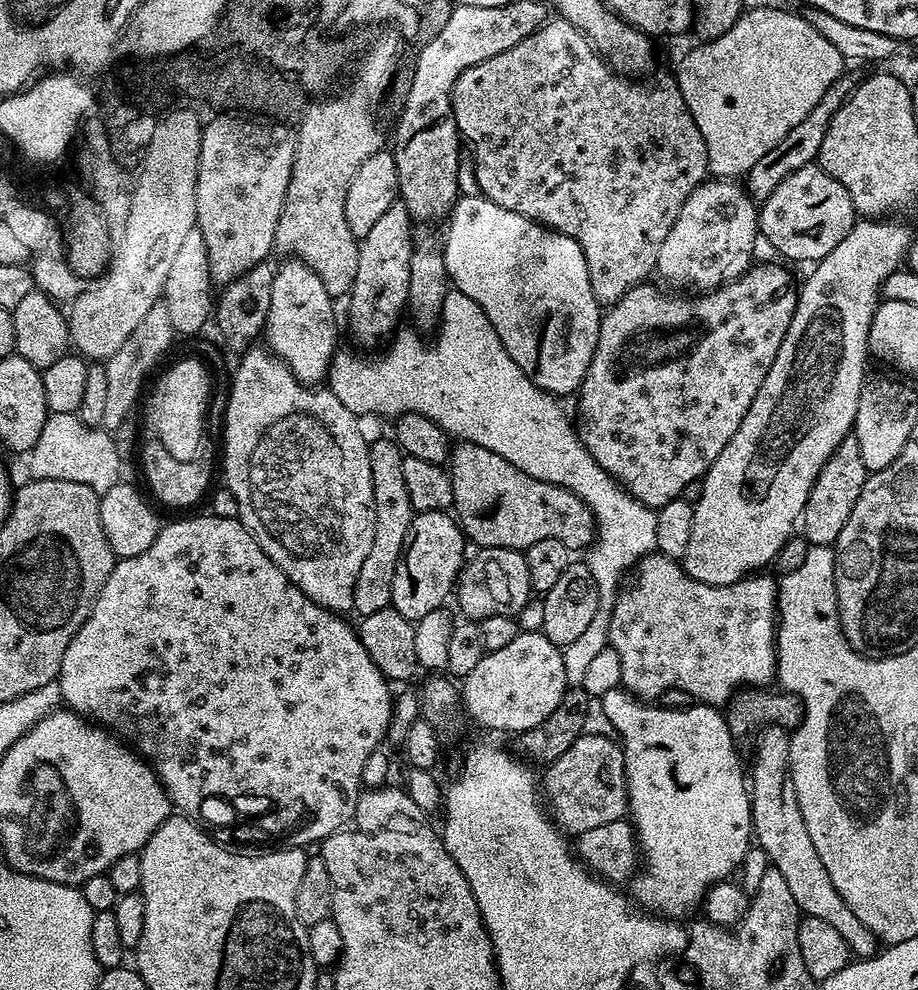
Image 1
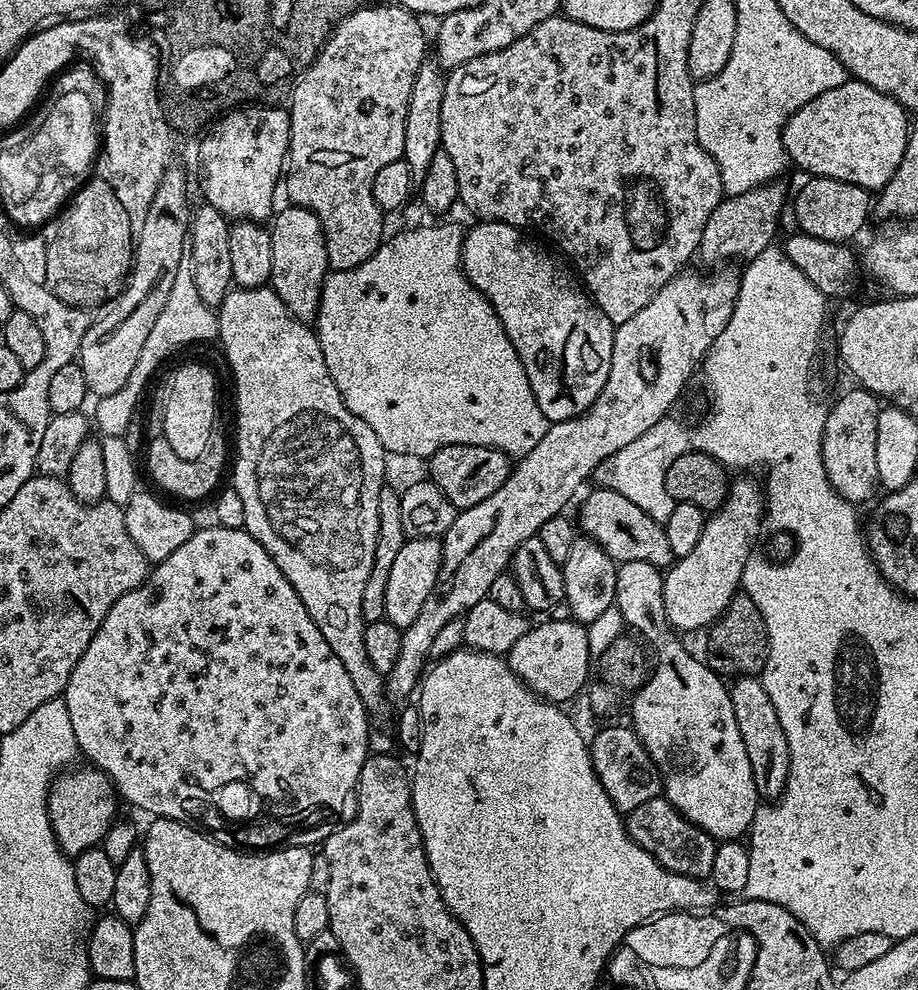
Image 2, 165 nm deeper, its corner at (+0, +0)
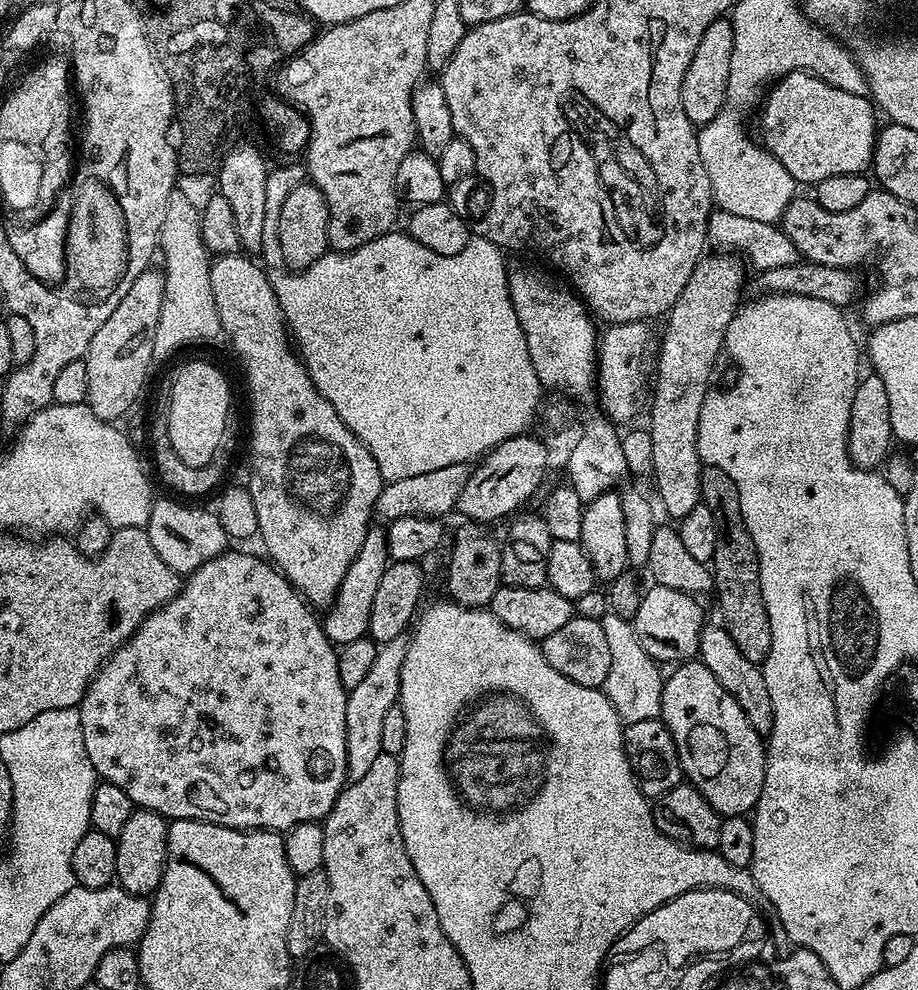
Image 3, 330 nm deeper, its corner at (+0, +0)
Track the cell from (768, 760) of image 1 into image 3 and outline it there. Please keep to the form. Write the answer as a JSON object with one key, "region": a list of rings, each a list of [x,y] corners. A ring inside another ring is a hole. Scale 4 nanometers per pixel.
{"region":[[[706,626],[700,631],[698,658],[704,663],[706,670],[710,670],[710,674],[714,674],[718,682],[722,682],[730,698],[734,698],[734,702],[742,706],[742,714],[746,714],[746,719],[750,722],[750,726],[754,726],[756,733],[761,738],[767,737],[774,726],[774,706],[770,702],[770,690],[766,690],[763,667],[744,657],[742,650],[738,650],[734,638],[730,638],[728,629],[723,626],[717,628]]]}

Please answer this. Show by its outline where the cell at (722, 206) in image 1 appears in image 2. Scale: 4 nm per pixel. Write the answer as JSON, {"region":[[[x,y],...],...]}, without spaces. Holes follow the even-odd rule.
{"region":[[[685,270],[680,272],[634,318],[626,318],[626,322],[615,325],[613,334],[613,357],[610,358],[609,377],[606,378],[605,388],[598,394],[597,400],[583,415],[572,420],[549,423],[544,429],[542,438],[534,450],[515,461],[509,471],[506,482],[486,498],[486,502],[478,502],[478,506],[470,506],[457,511],[454,526],[446,530],[442,537],[444,553],[440,567],[440,581],[434,586],[430,598],[422,606],[422,611],[410,626],[406,626],[400,634],[402,650],[398,652],[398,662],[394,670],[386,674],[388,694],[393,701],[404,700],[408,695],[417,691],[426,665],[430,660],[430,646],[435,636],[446,626],[446,622],[459,620],[474,602],[485,599],[494,586],[494,578],[505,575],[512,555],[522,542],[532,536],[540,535],[540,527],[550,518],[561,515],[564,507],[572,500],[572,495],[583,486],[595,473],[596,467],[604,460],[609,460],[614,453],[622,450],[634,438],[642,438],[650,426],[657,424],[663,416],[673,411],[676,399],[684,392],[692,371],[701,367],[705,354],[710,346],[726,330],[726,322],[730,322],[730,314],[734,314],[734,306],[740,289],[740,276],[737,273],[716,270],[713,276],[703,276],[700,272]]]}

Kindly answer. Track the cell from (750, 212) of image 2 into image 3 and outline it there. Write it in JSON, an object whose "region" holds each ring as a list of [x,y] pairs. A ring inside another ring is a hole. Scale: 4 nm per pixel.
{"region":[[[720,250],[711,256],[705,255],[696,264],[694,274],[690,274],[690,282],[686,282],[686,290],[682,290],[682,294],[678,298],[678,302],[672,307],[671,312],[667,313],[666,321],[668,320],[668,329],[664,332],[664,345],[660,348],[660,365],[656,368],[656,393],[652,396],[652,421],[649,422],[648,428],[652,431],[652,472],[656,475],[656,492],[660,495],[660,504],[673,516],[673,521],[679,522],[686,514],[694,508],[698,503],[701,503],[702,485],[700,483],[700,469],[702,461],[698,454],[698,414],[702,410],[702,402],[708,396],[710,385],[708,379],[712,376],[712,367],[716,364],[716,359],[722,356],[722,349],[724,346],[724,333],[728,330],[728,324],[736,316],[738,309],[741,307],[742,299],[740,300],[740,291],[744,288],[744,268],[746,264],[739,255],[733,254],[728,250]]]}

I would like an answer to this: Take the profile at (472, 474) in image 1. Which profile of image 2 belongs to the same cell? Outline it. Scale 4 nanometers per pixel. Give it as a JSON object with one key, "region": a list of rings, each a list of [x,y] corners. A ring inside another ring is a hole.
{"region":[[[599,486],[593,487],[593,489],[593,492],[588,496],[588,501],[580,508],[579,531],[587,539],[602,546],[602,550],[606,550],[606,554],[610,554],[610,558],[615,560],[617,565],[626,562],[650,562],[655,568],[667,569],[673,563],[674,557],[670,550],[670,541],[666,539],[663,523],[659,519],[656,521],[652,512],[643,512],[638,506],[634,506],[634,502],[630,502],[630,498],[623,497],[616,490]]]}

